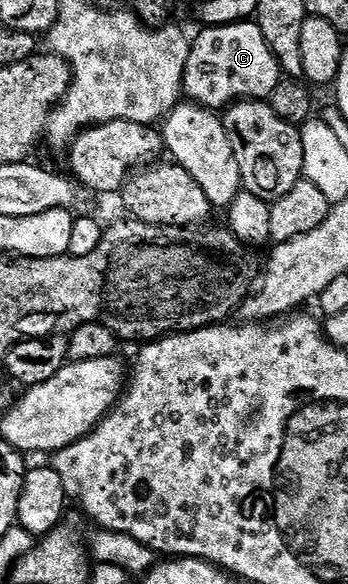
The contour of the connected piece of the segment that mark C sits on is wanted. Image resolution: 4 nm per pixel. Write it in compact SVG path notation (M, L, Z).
M239 21L202 31L198 39L193 39L188 64L184 68L182 89L185 97L215 112L243 100L269 99L284 75L257 21Z

